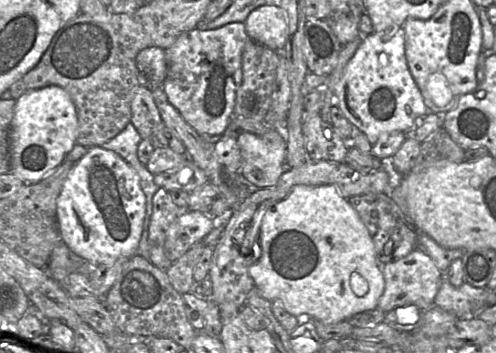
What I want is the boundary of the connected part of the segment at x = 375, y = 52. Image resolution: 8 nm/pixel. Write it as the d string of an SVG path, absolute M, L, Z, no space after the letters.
M403 26L364 35L335 86L335 98L345 117L366 135L371 145L383 135L406 133L428 113L407 64Z

